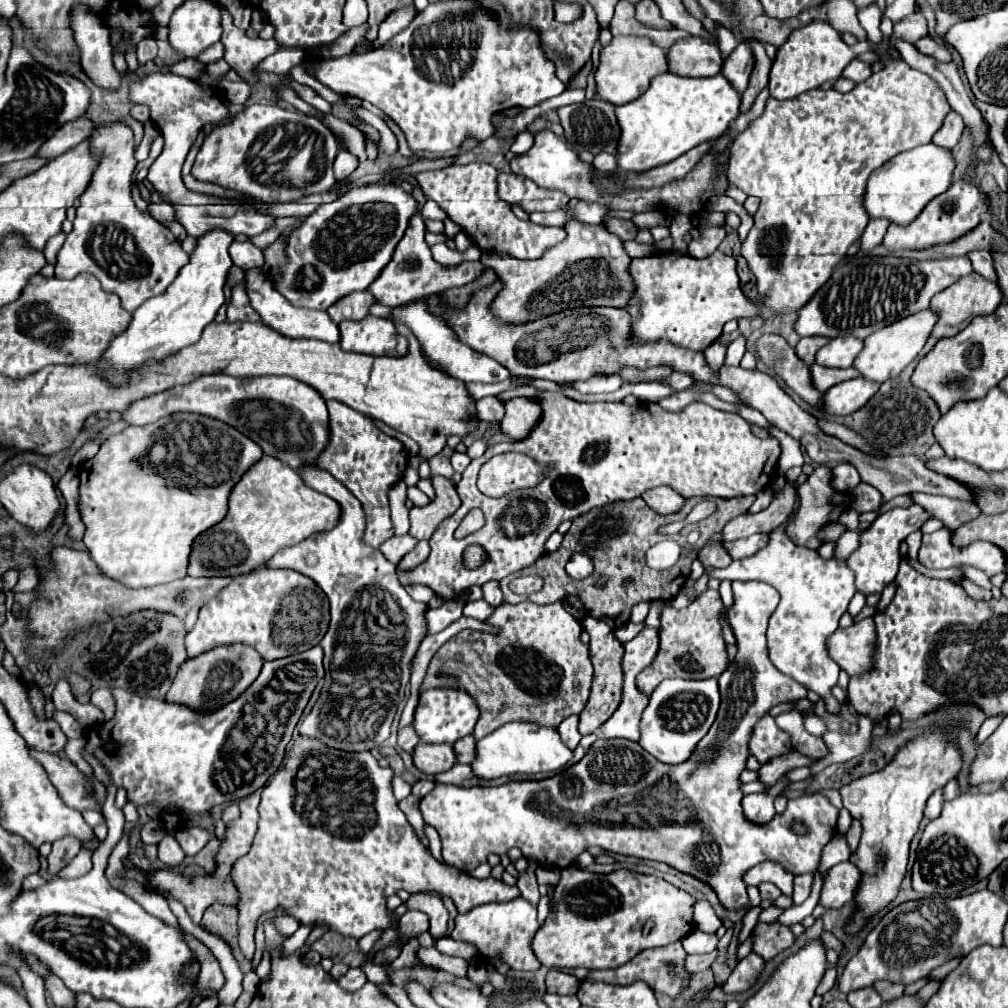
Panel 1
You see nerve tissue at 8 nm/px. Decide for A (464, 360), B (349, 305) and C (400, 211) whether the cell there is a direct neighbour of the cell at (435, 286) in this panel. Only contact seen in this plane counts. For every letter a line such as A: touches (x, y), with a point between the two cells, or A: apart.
A: touches (408, 303)
B: touches (373, 295)
C: touches (393, 252)

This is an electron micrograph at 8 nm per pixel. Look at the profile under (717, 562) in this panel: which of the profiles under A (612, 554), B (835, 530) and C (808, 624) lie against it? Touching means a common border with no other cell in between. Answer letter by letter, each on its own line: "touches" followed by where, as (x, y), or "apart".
A: touches (701, 548)
B: apart
C: touches (724, 567)

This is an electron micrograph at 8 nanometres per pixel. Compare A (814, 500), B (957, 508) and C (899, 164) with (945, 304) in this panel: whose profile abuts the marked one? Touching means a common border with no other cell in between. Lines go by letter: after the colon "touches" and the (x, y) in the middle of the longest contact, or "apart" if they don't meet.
A: apart
B: apart
C: apart

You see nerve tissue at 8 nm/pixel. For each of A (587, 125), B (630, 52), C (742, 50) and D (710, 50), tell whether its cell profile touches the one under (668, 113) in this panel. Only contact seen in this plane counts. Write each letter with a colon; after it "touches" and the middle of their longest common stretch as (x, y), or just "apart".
A: touches (620, 129)
B: touches (644, 91)
C: touches (730, 82)
D: touches (692, 76)

